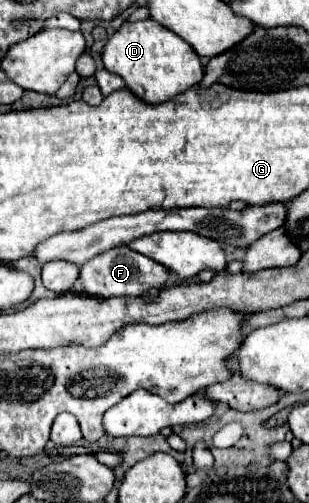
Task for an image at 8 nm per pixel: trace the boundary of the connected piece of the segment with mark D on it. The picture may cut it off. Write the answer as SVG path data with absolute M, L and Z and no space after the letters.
M152 19L124 23L104 45L102 51L104 67L124 79L126 87L146 103L164 103L174 95L200 83L204 69L194 53L194 49L180 39L176 33L168 31Z

